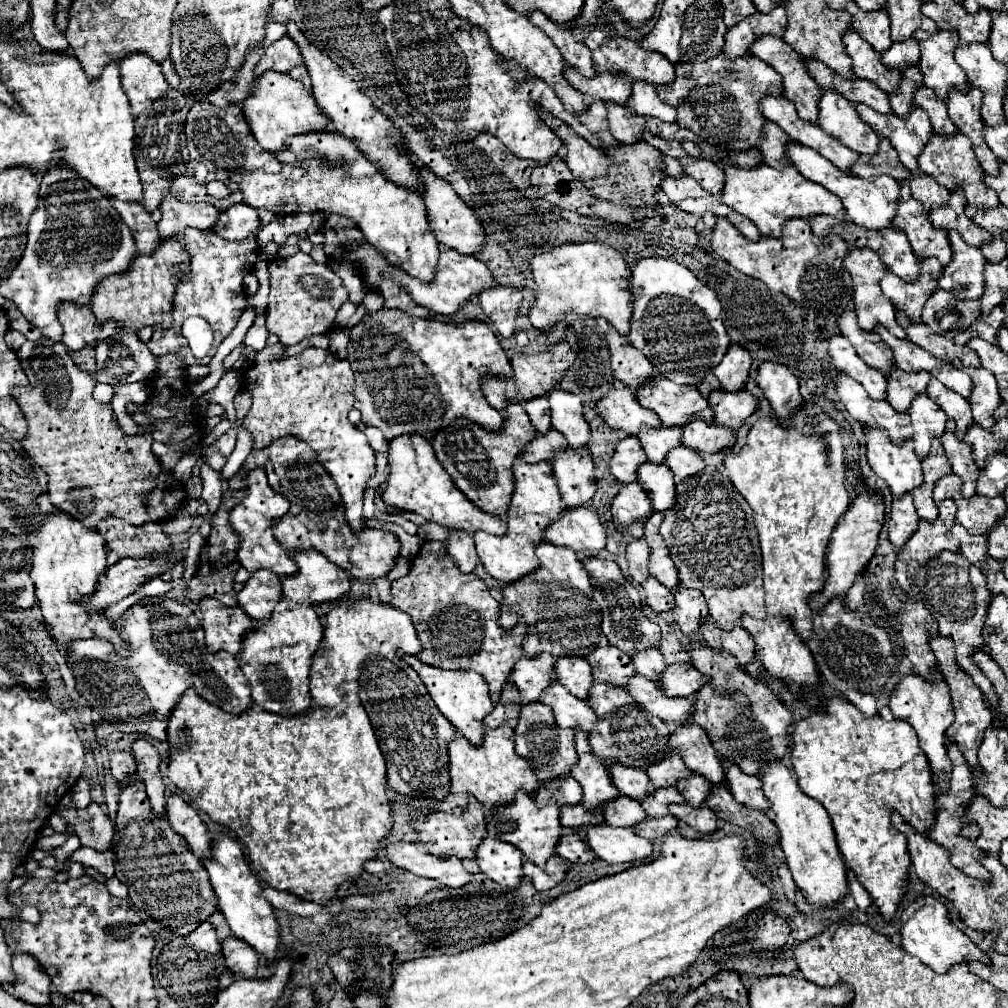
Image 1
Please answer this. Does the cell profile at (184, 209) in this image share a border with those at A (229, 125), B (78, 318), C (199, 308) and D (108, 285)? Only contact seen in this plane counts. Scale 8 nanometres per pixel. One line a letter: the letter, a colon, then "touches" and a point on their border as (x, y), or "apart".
A: touches (189, 202)
B: apart
C: touches (196, 229)
D: touches (172, 237)

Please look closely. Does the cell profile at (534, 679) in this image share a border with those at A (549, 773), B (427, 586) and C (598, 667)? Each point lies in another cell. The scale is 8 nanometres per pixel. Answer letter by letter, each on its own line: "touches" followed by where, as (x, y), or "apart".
A: touches (531, 703)
B: touches (513, 667)
C: apart

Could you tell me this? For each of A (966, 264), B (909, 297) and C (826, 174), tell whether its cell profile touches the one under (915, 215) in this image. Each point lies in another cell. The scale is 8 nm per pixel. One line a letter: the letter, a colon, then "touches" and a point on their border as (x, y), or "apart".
A: touches (950, 247)
B: touches (934, 257)
C: touches (897, 203)

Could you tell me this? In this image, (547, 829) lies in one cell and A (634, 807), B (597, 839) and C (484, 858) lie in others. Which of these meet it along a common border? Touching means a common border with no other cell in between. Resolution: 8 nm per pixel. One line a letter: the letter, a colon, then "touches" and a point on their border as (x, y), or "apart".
A: apart
B: apart
C: touches (508, 843)

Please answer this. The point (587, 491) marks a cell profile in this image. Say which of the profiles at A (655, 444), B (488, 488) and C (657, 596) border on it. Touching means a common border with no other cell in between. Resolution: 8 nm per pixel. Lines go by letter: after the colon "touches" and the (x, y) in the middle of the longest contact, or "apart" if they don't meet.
A: apart
B: apart
C: apart

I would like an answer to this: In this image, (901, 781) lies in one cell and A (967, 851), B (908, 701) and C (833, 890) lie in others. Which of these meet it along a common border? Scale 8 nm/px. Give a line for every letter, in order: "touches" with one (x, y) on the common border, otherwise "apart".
A: touches (935, 806)
B: touches (919, 745)
C: touches (828, 815)

